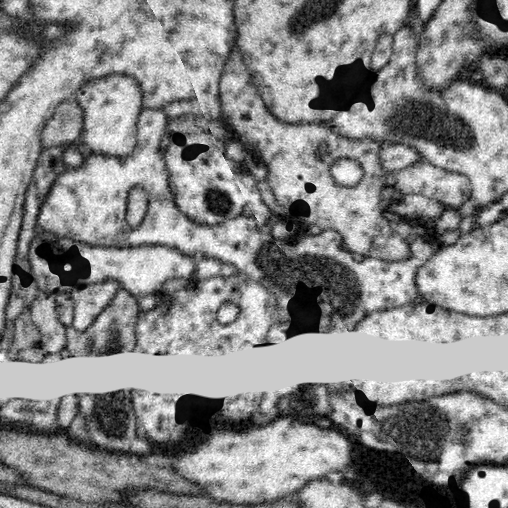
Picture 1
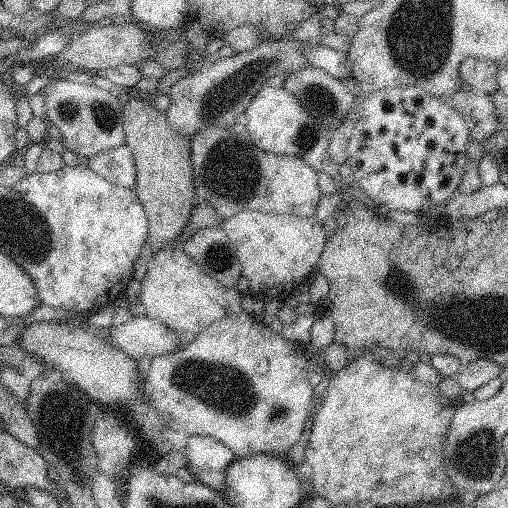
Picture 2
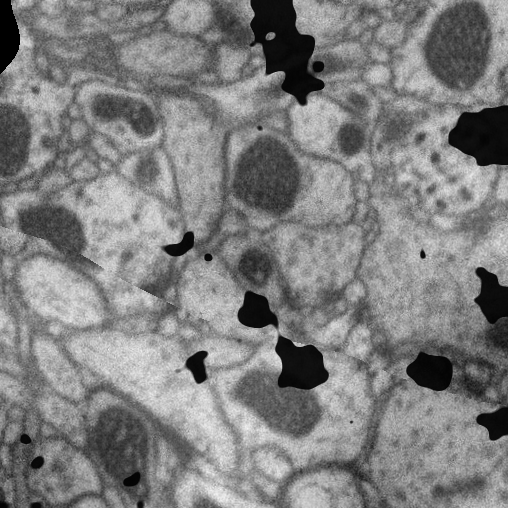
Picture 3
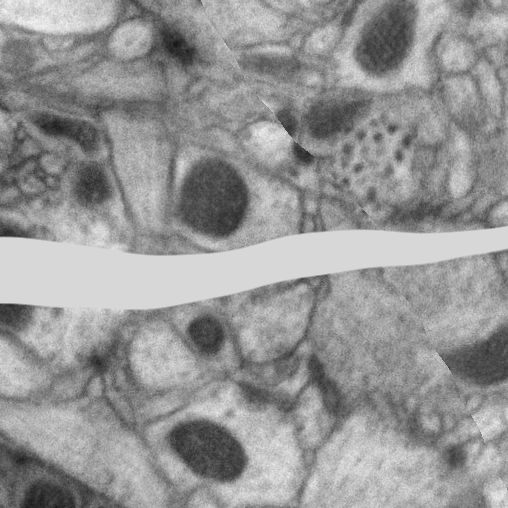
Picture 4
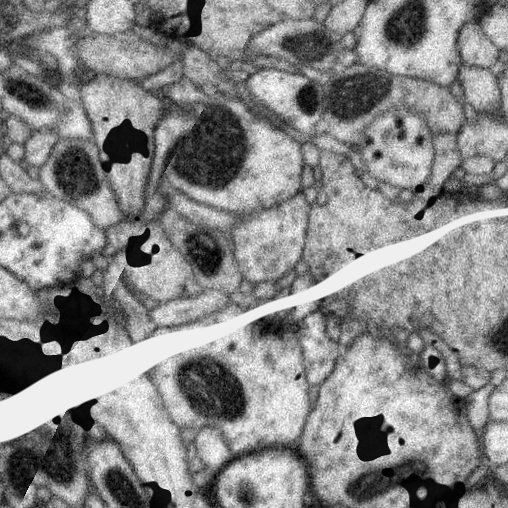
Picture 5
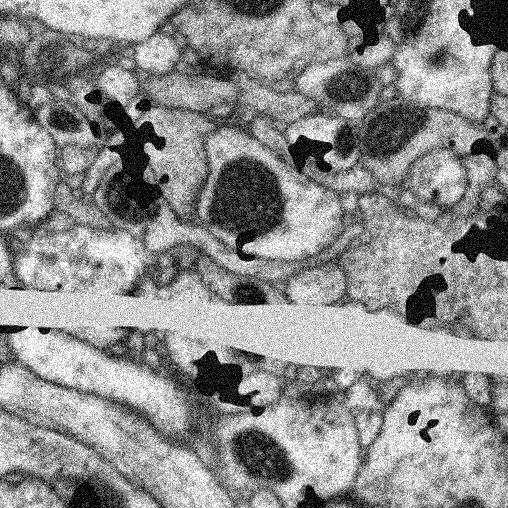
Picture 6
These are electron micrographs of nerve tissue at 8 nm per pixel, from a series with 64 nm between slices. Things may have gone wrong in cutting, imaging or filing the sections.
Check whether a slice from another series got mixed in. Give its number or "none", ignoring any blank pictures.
1

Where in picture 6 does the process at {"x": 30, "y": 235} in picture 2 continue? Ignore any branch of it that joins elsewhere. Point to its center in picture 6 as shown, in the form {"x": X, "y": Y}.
{"x": 96, "y": 270}

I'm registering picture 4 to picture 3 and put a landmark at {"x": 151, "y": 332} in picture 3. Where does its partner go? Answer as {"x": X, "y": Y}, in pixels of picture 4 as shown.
{"x": 78, "y": 398}

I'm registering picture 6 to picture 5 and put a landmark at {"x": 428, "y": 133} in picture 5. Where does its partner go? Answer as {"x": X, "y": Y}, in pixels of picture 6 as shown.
{"x": 464, "y": 153}

